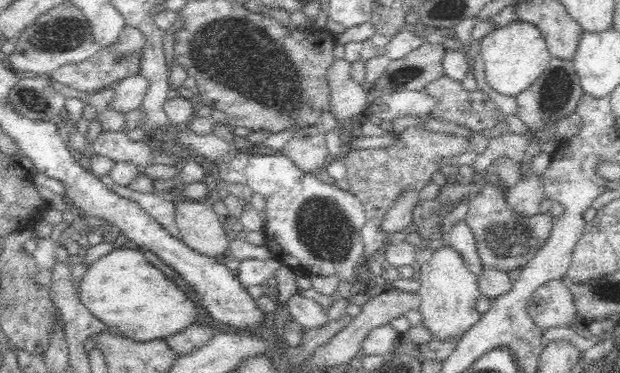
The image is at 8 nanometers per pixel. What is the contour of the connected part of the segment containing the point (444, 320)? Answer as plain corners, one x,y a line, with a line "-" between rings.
449,245
434,251
432,258
420,266
419,312
423,327
430,331
434,340
448,341
466,333
481,317
476,312
476,299
481,293
478,279
466,266
462,256

